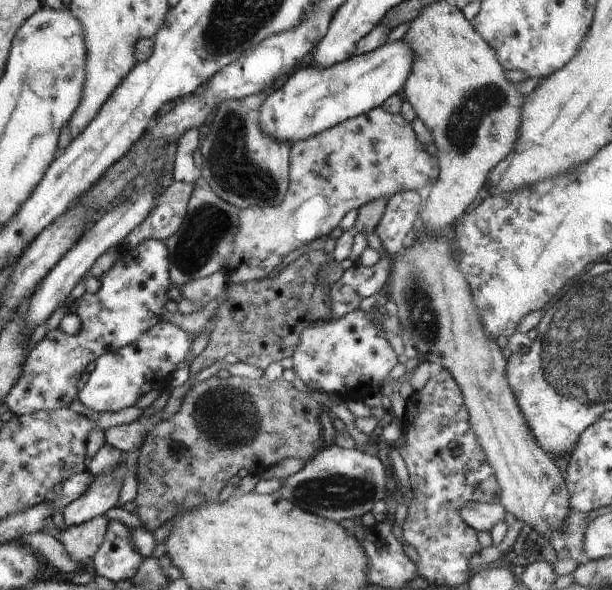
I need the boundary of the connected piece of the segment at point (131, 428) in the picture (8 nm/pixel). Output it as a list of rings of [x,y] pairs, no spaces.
[[[150,414],[146,417],[141,417],[134,423],[129,423],[121,426],[112,426],[104,430],[105,443],[112,445],[122,452],[138,449],[146,437],[146,431],[151,423]]]

